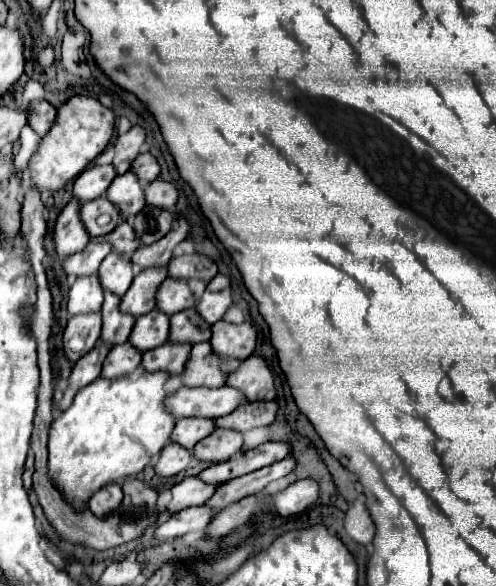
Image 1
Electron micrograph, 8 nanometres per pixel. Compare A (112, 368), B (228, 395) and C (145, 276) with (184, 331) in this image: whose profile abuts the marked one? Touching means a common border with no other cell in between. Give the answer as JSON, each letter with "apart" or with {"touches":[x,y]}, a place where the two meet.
{"A":"apart","B":"apart","C":"apart"}

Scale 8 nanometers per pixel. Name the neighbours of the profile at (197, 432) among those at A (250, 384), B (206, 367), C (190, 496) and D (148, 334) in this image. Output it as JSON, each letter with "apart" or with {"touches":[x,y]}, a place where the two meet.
{"A":"apart","B":"apart","C":"apart","D":"apart"}

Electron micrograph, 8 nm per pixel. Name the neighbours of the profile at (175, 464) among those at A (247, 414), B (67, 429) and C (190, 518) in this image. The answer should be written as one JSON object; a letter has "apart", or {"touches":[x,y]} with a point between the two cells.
{"A":"apart","B":{"touches":[159,452]},"C":"apart"}

